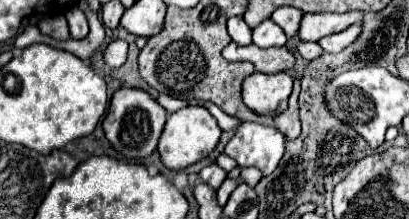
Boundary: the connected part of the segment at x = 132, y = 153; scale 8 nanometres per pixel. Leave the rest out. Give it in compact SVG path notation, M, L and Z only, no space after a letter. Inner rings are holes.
M123 86L117 88L115 94L111 96L109 112L103 120L103 130L107 140L113 144L117 152L121 152L127 158L145 158L157 148L157 140L165 126L165 120L167 120L165 108L157 100L153 100L145 90Z

